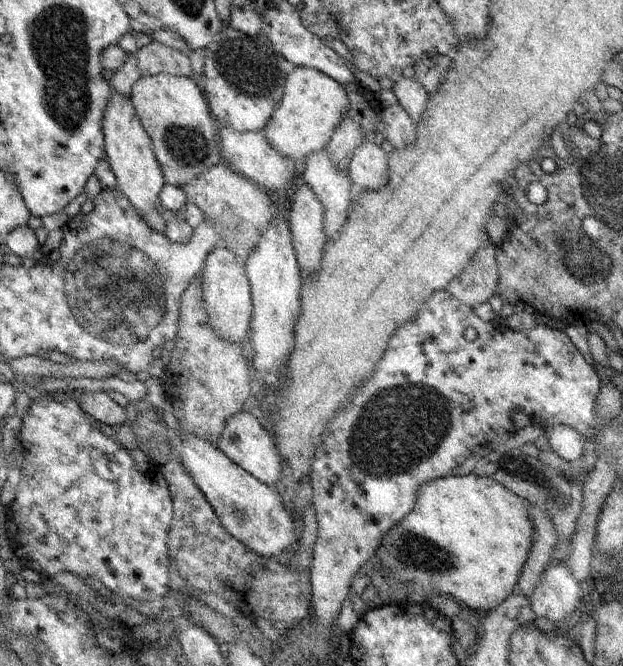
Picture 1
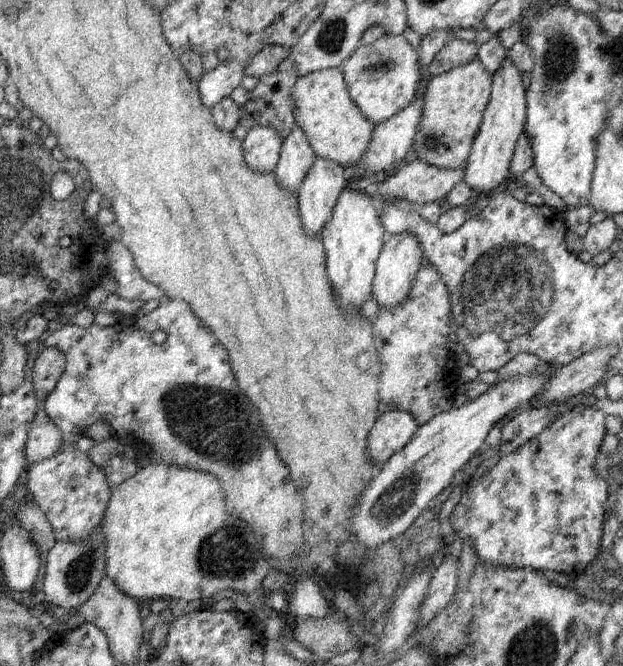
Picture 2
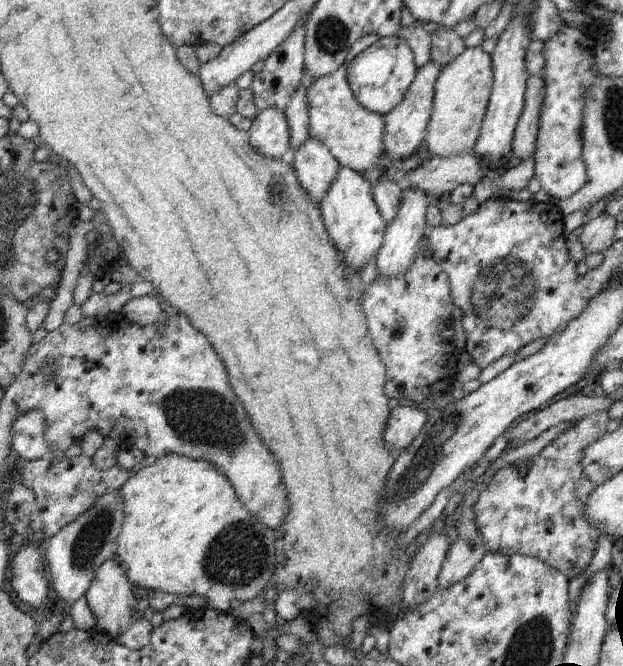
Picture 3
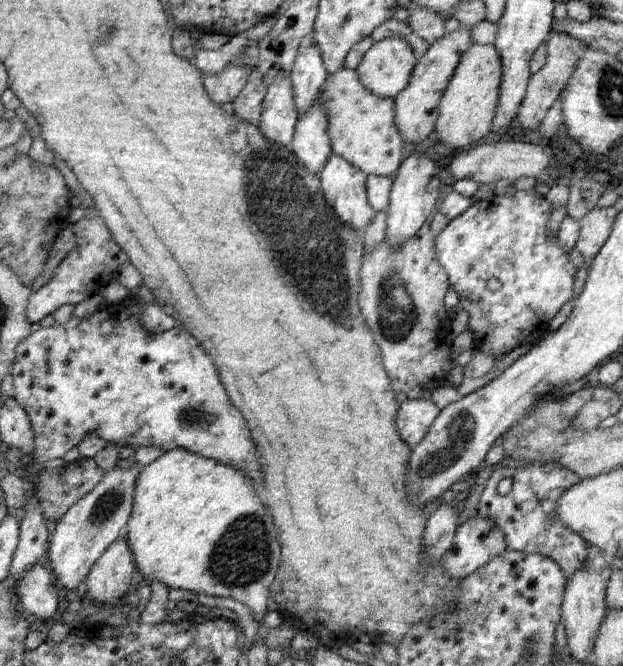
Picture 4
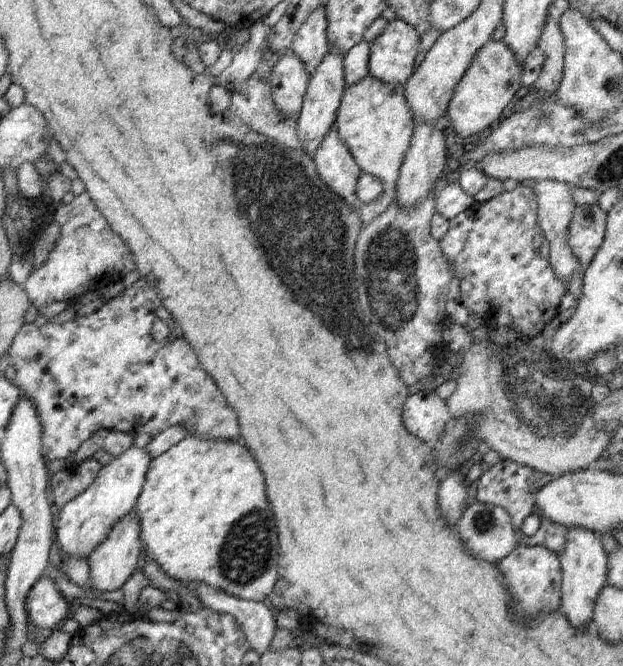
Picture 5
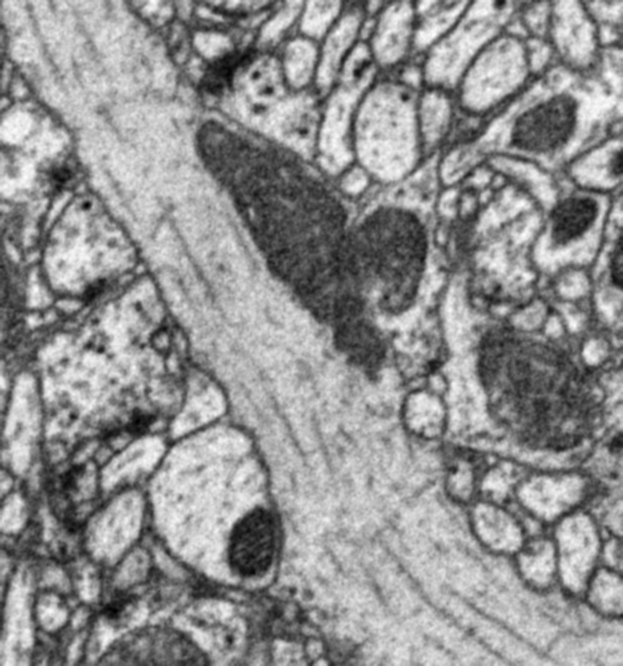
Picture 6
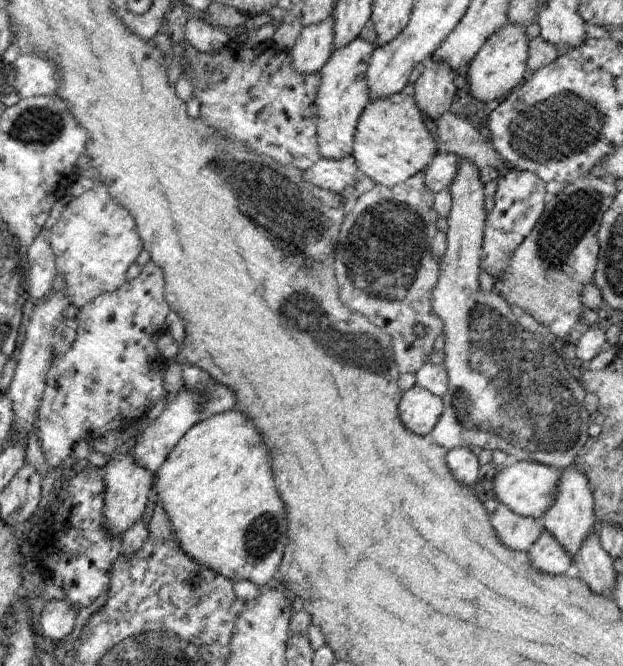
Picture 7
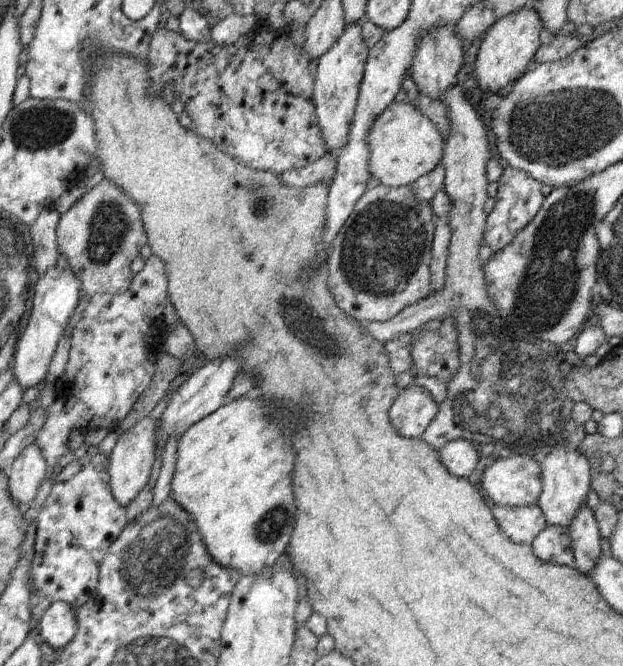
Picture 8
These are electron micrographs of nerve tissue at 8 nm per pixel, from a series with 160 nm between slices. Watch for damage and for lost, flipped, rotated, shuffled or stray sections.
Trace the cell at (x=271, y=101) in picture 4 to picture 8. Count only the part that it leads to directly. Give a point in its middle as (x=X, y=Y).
(x=328, y=24)

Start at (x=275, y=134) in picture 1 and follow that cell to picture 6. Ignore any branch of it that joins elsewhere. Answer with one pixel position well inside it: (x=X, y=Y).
(x=386, y=134)

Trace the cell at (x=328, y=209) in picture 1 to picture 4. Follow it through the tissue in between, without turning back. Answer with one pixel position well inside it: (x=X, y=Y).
(x=309, y=73)

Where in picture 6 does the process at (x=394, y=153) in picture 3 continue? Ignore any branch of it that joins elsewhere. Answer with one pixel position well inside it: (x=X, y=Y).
(x=494, y=7)

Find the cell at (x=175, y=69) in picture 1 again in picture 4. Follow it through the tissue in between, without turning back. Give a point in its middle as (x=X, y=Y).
(x=431, y=27)

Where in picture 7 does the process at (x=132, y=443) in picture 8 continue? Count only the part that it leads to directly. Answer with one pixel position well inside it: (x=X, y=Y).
(x=129, y=486)

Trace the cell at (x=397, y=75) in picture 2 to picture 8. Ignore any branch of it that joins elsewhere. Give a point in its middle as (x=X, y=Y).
(x=390, y=2)

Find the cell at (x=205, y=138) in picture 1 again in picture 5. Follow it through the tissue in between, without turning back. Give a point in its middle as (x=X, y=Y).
(x=478, y=103)

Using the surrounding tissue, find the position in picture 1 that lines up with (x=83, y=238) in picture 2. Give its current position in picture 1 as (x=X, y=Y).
(x=539, y=238)

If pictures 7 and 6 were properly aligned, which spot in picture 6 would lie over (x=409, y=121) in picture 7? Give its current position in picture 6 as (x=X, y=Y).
(x=409, y=121)

